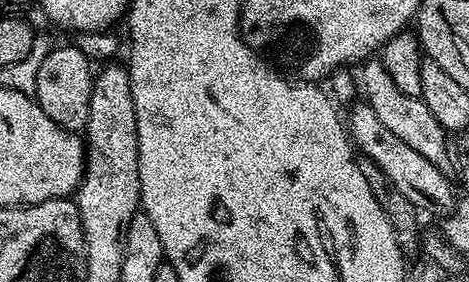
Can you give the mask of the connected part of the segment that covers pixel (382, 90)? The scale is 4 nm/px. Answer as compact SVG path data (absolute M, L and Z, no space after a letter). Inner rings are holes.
M367 62L362 65L361 71L358 73L357 80L361 85L361 92L365 95L365 102L369 107L373 108L381 123L388 130L393 130L393 134L397 134L397 138L401 138L401 142L405 142L405 146L413 146L413 150L417 150L417 154L425 154L425 158L429 158L429 162L433 162L438 168L446 169L447 165L447 139L448 133L439 125L437 118L433 118L433 110L429 110L429 106L423 99L417 96L410 96L402 92L397 86L397 82L393 82L393 78L389 74L387 67L381 62Z

